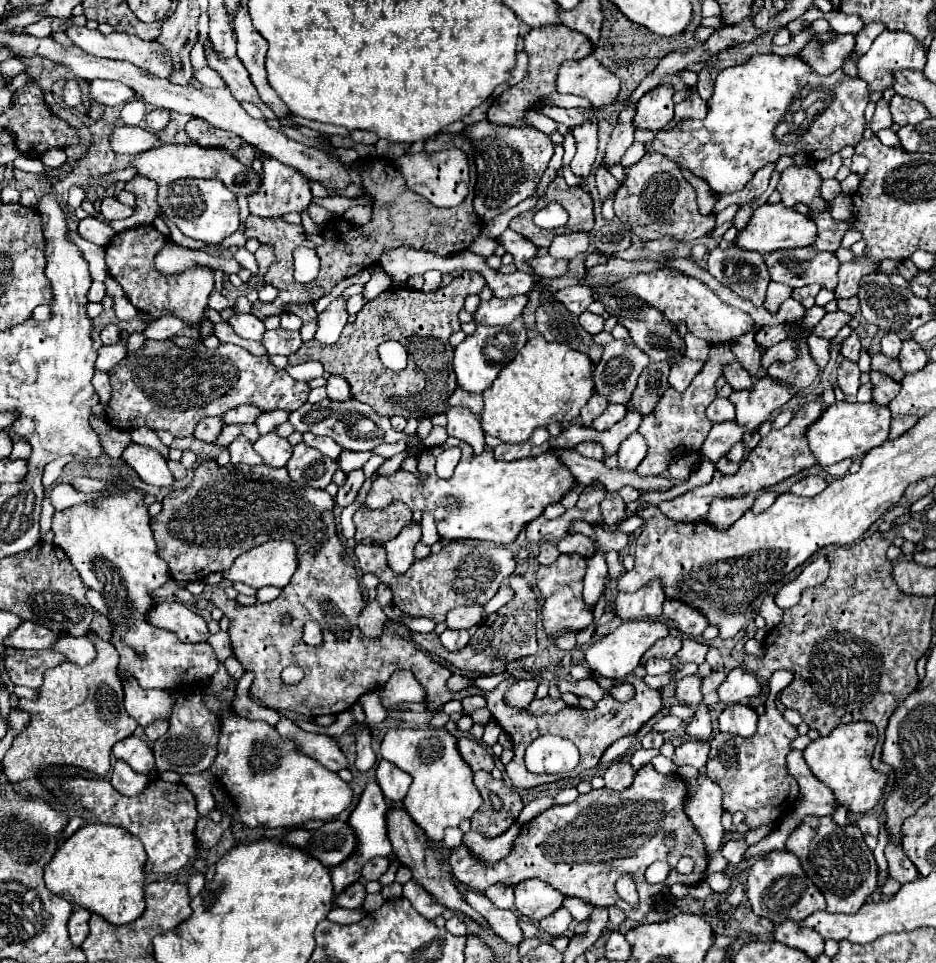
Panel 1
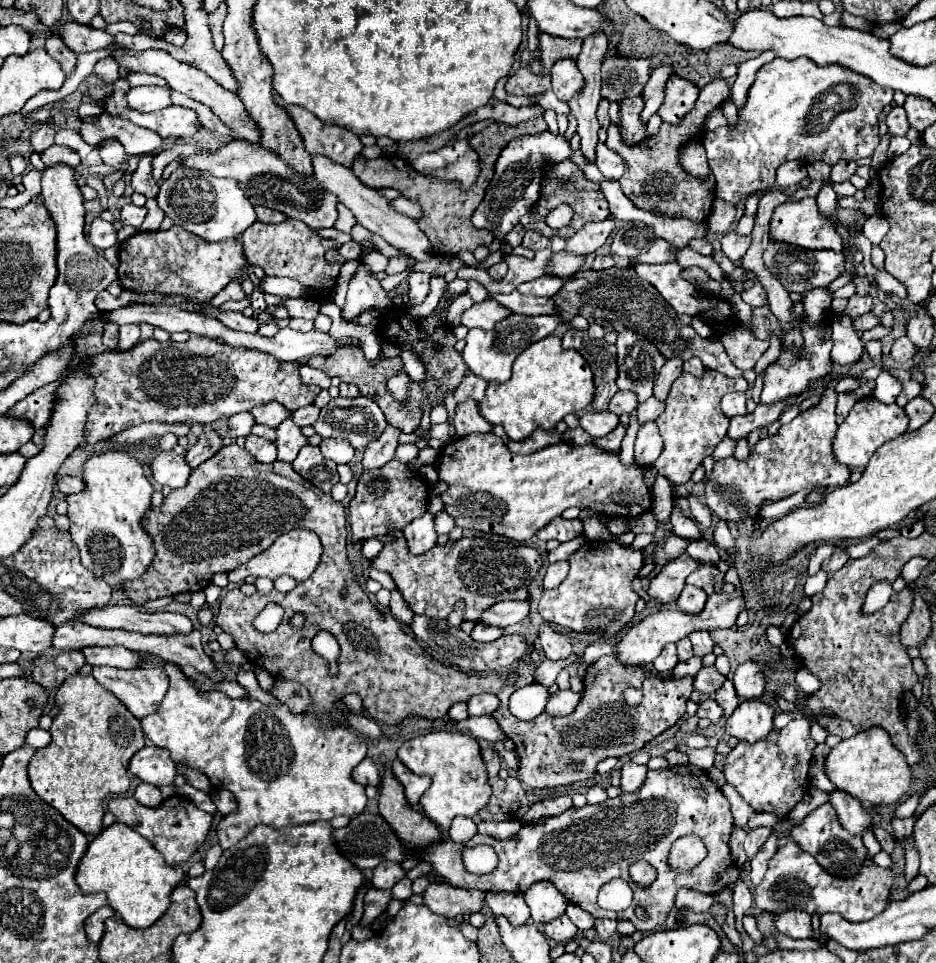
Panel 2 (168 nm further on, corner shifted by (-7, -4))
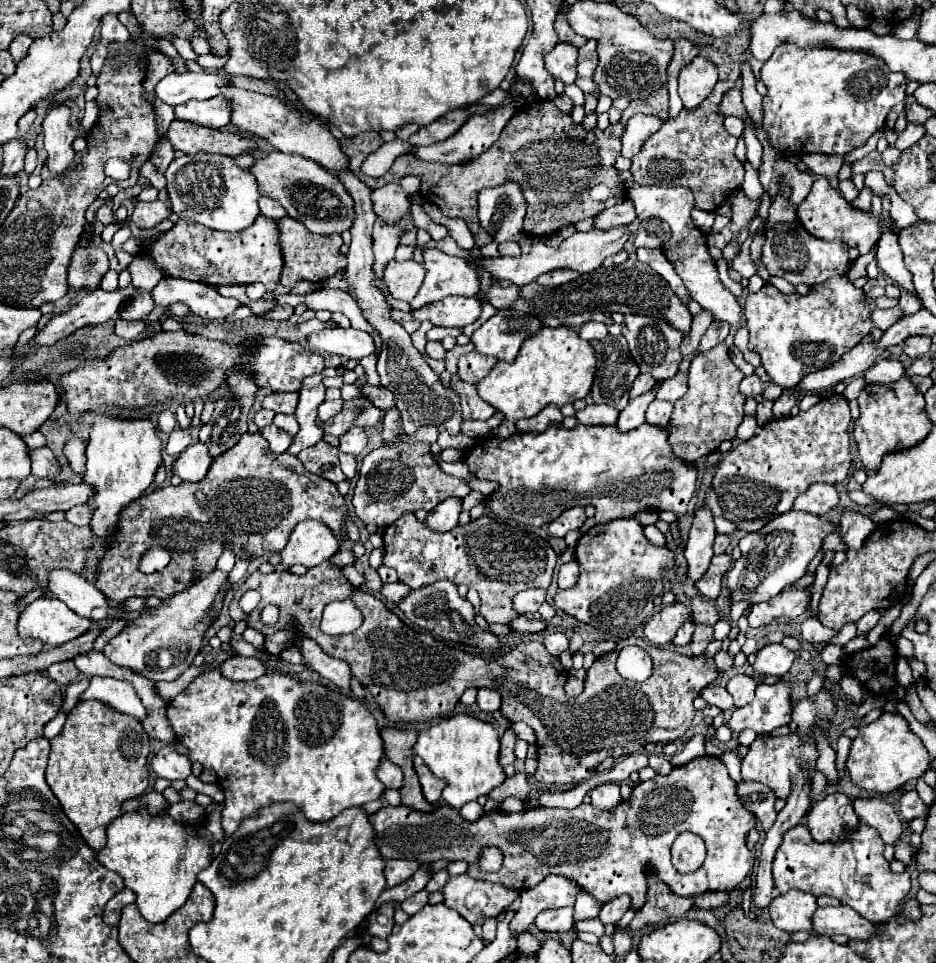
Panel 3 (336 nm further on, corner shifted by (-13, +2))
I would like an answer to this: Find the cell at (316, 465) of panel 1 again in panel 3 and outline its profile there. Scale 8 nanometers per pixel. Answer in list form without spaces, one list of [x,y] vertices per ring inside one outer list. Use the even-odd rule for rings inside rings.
[[[318,441],[316,445],[304,449],[298,459],[302,461],[304,469],[310,473],[316,473],[324,479],[330,479],[332,483],[340,483],[344,473],[340,471],[340,461],[338,461],[338,449],[328,445],[326,441]]]

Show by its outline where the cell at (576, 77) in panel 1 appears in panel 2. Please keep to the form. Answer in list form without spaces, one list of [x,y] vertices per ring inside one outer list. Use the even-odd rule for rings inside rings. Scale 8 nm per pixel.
[[[560,59],[550,69],[552,77],[552,91],[562,101],[570,101],[584,85],[584,79],[576,67],[574,59]]]

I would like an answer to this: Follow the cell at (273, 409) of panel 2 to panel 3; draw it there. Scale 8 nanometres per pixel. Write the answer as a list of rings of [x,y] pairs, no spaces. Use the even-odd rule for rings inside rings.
[[[270,393],[264,397],[262,401],[262,407],[264,409],[270,409],[274,413],[294,413],[294,407],[298,403],[298,393]]]

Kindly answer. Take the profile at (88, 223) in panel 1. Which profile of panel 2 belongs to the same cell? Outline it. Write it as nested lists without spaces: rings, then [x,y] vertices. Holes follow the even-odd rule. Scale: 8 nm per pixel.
[[[94,219],[92,227],[90,227],[90,243],[96,249],[108,249],[112,245],[116,245],[116,231],[112,227],[112,223],[104,221],[104,219]]]

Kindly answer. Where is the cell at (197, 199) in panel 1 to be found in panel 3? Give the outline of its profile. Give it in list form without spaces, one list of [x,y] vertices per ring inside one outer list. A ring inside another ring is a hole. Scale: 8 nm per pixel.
[[[184,155],[170,163],[164,177],[168,181],[166,191],[172,211],[176,211],[182,219],[192,219],[216,231],[242,231],[260,215],[260,193],[256,179],[246,169],[240,169],[236,163],[232,163],[226,155]]]

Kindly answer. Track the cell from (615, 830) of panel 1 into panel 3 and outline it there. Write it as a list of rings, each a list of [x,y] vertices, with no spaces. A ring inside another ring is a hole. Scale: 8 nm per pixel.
[[[702,755],[694,761],[674,767],[668,775],[656,775],[650,781],[642,781],[632,789],[632,795],[628,801],[618,803],[618,807],[610,811],[600,811],[594,805],[578,805],[574,809],[544,809],[534,807],[526,809],[522,813],[502,813],[502,811],[490,811],[484,813],[476,823],[468,823],[460,817],[460,811],[442,805],[434,813],[418,813],[406,805],[398,807],[382,807],[378,813],[368,815],[370,825],[374,827],[376,835],[376,847],[382,855],[382,859],[414,859],[418,863],[430,863],[438,859],[448,861],[466,861],[468,863],[468,875],[472,879],[482,879],[490,883],[500,883],[510,889],[530,889],[536,883],[540,883],[546,875],[562,875],[578,883],[578,887],[592,897],[596,897],[600,903],[608,903],[620,895],[630,895],[632,903],[630,909],[638,911],[642,909],[646,901],[646,865],[652,863],[662,883],[670,887],[672,893],[680,897],[694,897],[698,893],[706,891],[732,891],[736,889],[746,875],[752,871],[754,855],[746,847],[746,835],[756,825],[754,815],[742,805],[742,801],[736,795],[736,785],[730,779],[724,763],[718,757]],[[678,833],[696,833],[704,839],[708,857],[702,863],[702,867],[696,869],[696,873],[680,875],[672,863],[670,863],[670,847]],[[484,845],[496,845],[504,853],[504,865],[496,873],[484,873],[478,871],[476,859],[478,851]]]

